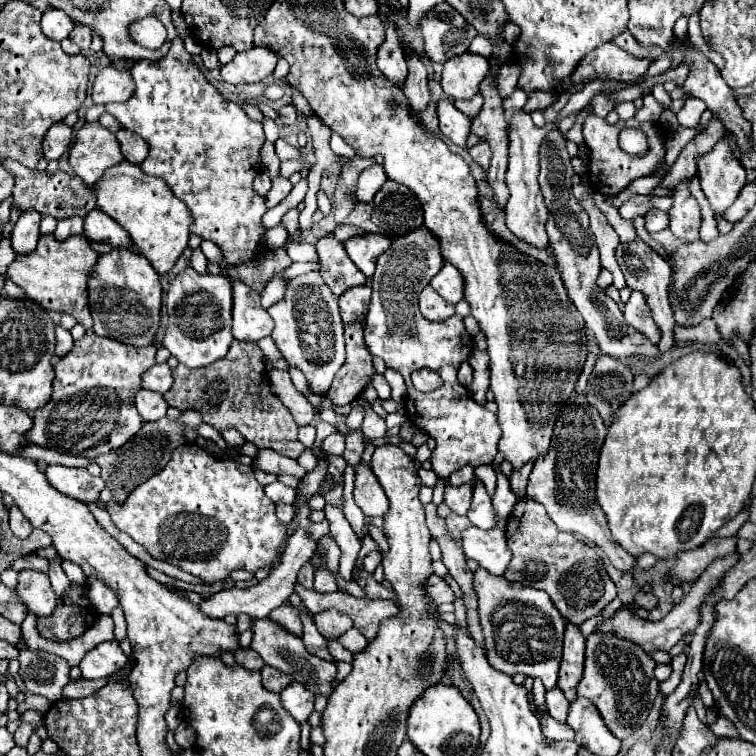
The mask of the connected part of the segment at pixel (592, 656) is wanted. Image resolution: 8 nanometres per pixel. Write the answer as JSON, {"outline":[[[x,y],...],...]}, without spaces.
{"outline":[[[594,630],[586,638],[586,662],[584,676],[578,684],[578,696],[584,696],[594,702],[602,714],[610,732],[624,740],[638,726],[644,724],[654,698],[658,696],[658,680],[654,676],[656,662],[648,652],[628,638],[620,638],[610,632]]]}

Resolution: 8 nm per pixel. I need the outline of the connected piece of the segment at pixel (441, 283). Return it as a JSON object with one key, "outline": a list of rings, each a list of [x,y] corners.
{"outline":[[[450,262],[432,278],[430,286],[448,302],[448,304],[458,304],[462,300],[462,276]]]}

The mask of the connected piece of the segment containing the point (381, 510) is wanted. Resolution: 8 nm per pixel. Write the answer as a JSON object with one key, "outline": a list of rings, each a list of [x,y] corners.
{"outline":[[[360,464],[356,468],[354,500],[360,506],[360,510],[364,512],[364,516],[368,516],[368,518],[374,518],[374,516],[384,518],[388,512],[388,498],[386,498],[382,486],[374,478],[372,470],[364,464]]]}

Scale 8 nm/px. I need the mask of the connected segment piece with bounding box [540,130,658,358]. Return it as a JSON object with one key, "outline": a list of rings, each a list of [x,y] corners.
{"outline":[[[554,130],[544,138],[540,146],[540,188],[544,194],[546,208],[550,210],[550,216],[546,222],[546,232],[550,238],[548,246],[562,274],[568,296],[578,308],[578,312],[582,314],[586,322],[586,330],[596,338],[604,354],[614,356],[614,358],[630,358],[634,354],[654,358],[658,354],[658,348],[650,340],[646,340],[638,330],[626,324],[618,304],[610,296],[606,296],[606,290],[602,290],[596,284],[598,274],[600,274],[598,246],[588,226],[588,214],[572,194],[572,176],[574,176],[574,170],[570,164],[570,154],[566,152],[566,140],[560,130]]]}

